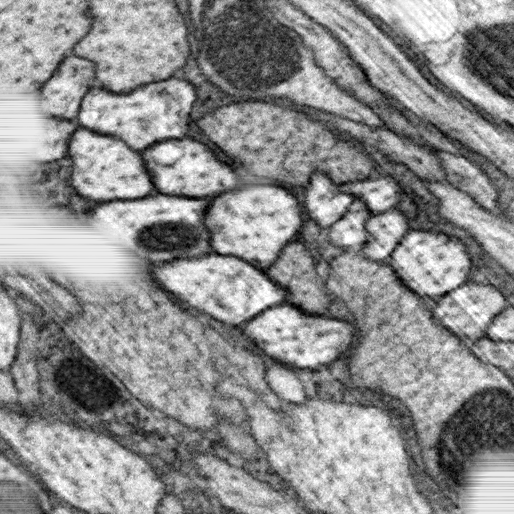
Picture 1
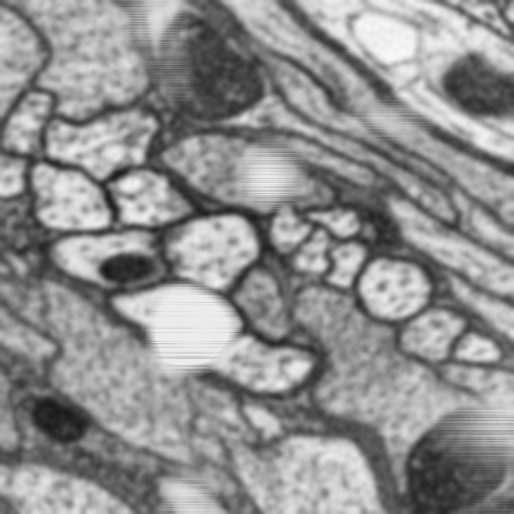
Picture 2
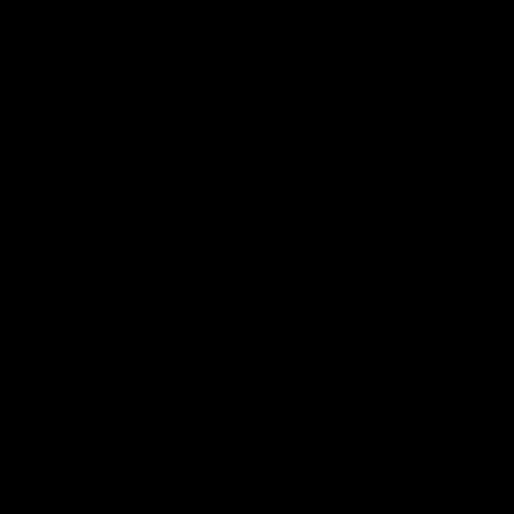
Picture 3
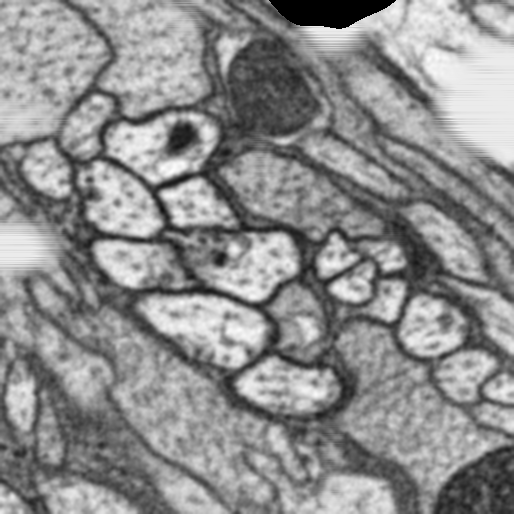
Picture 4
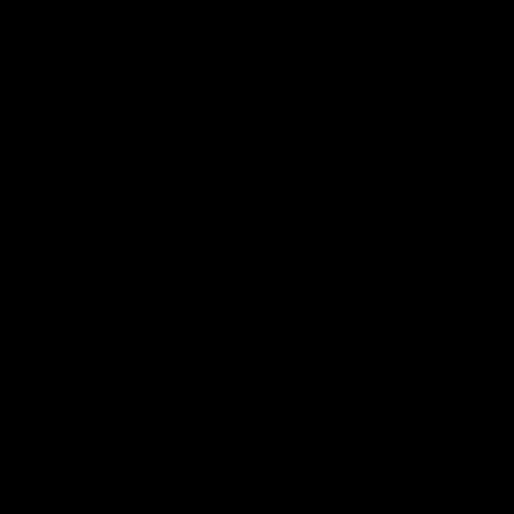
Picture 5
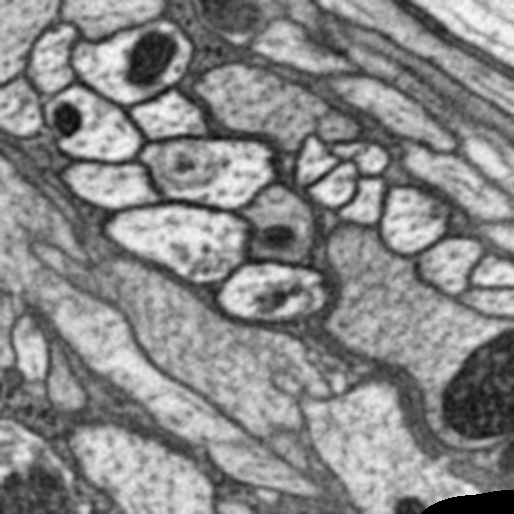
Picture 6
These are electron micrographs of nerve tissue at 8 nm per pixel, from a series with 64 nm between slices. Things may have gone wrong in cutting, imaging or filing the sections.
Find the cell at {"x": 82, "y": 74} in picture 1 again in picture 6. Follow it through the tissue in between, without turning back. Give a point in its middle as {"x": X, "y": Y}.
{"x": 51, "y": 72}

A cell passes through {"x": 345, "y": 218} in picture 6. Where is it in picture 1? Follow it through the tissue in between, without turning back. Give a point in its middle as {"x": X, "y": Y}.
{"x": 386, "y": 231}

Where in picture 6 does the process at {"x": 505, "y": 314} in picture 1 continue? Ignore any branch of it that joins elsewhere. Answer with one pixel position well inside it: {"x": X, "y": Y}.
{"x": 493, "y": 273}

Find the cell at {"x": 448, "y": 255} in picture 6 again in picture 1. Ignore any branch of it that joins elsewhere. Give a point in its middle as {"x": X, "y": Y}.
{"x": 468, "y": 312}

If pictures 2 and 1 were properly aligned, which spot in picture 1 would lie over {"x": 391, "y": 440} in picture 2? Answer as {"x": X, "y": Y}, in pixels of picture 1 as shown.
{"x": 416, "y": 417}

